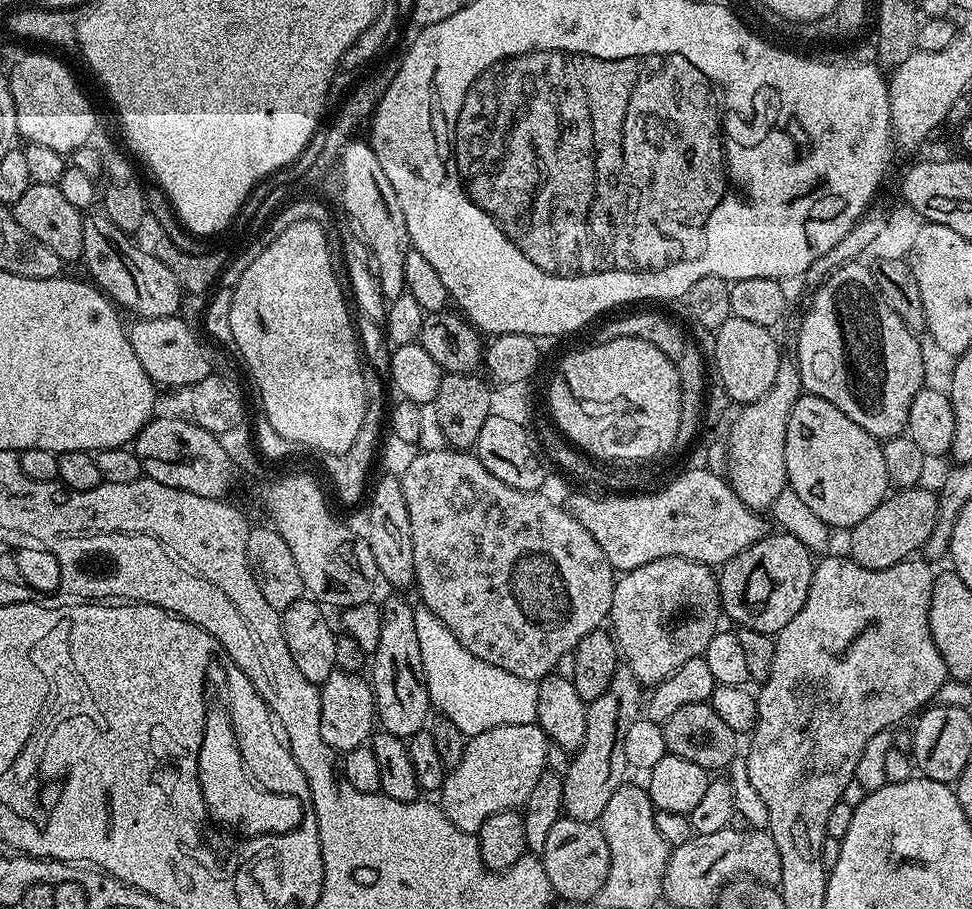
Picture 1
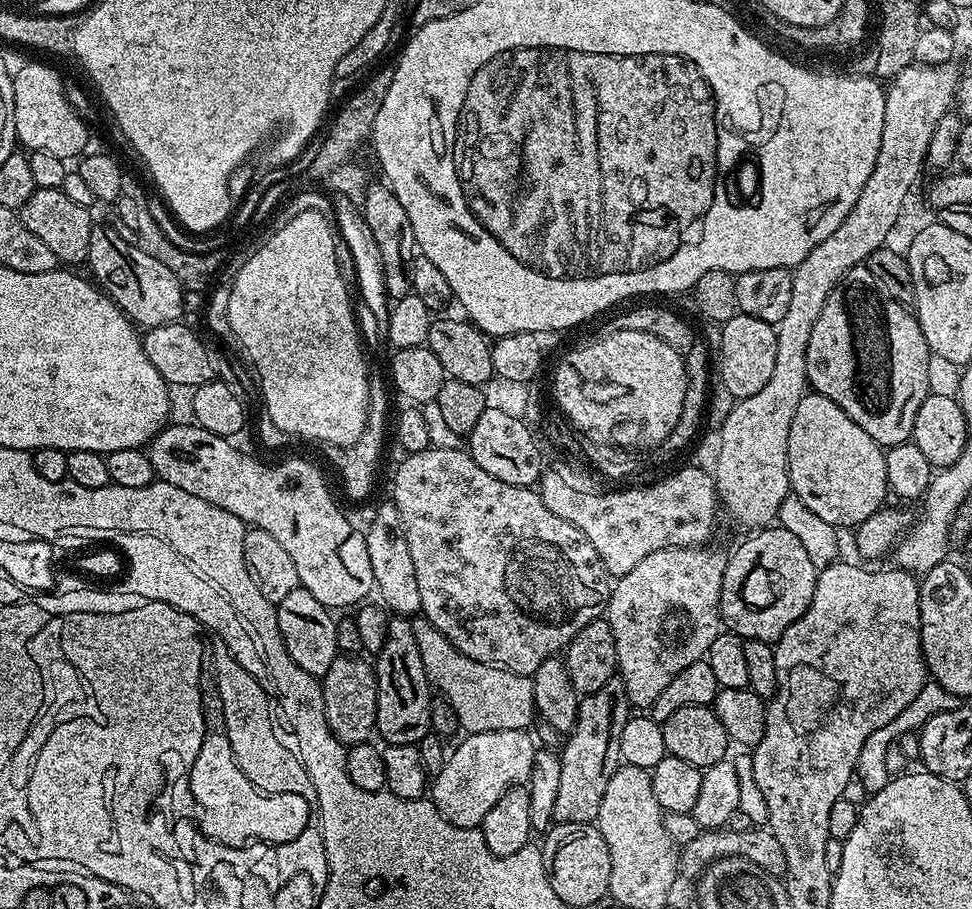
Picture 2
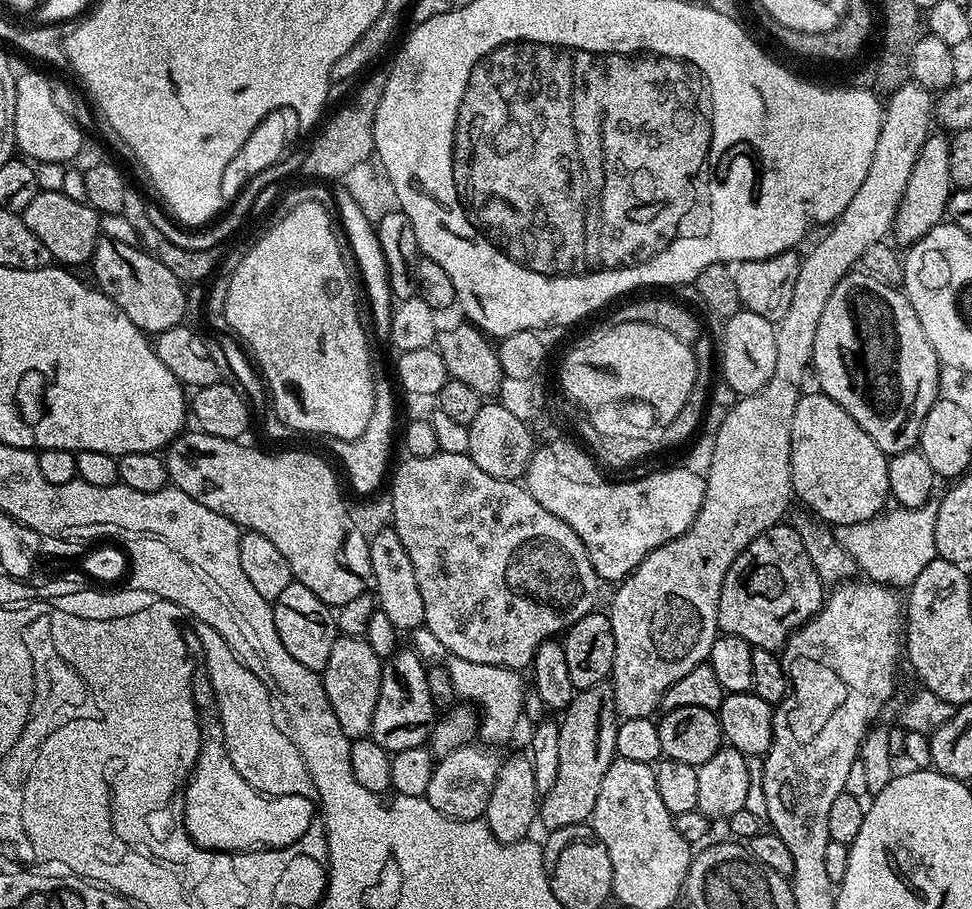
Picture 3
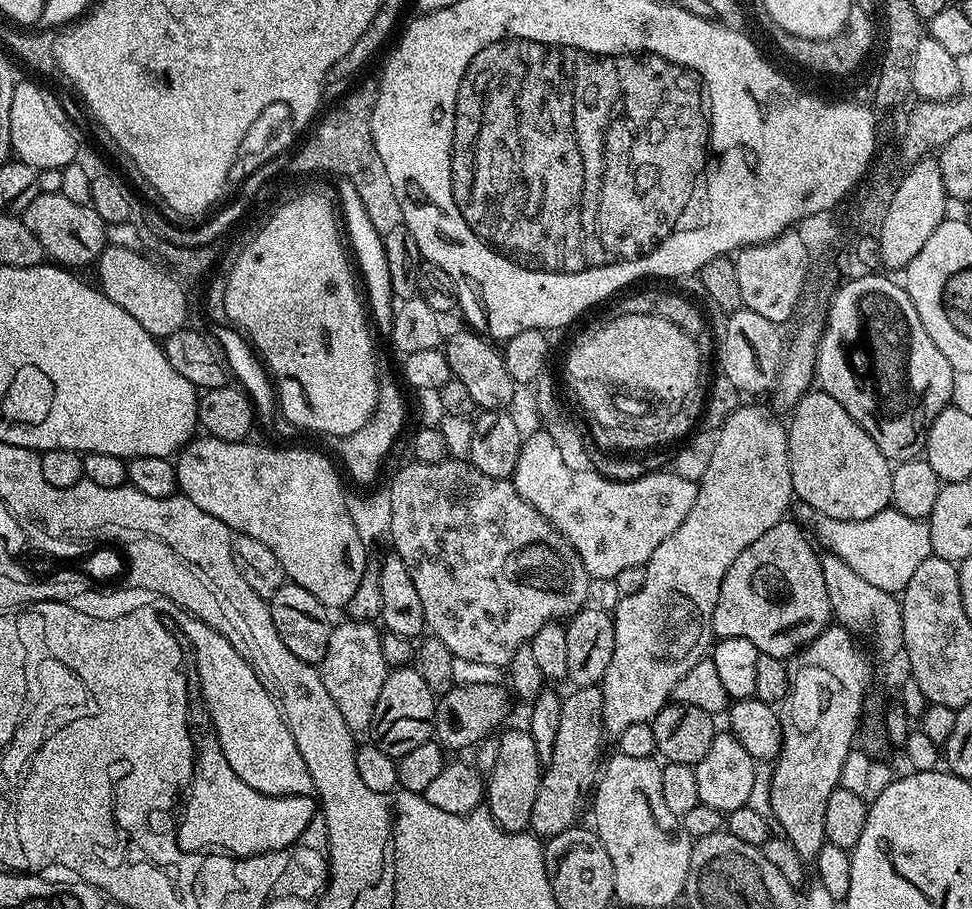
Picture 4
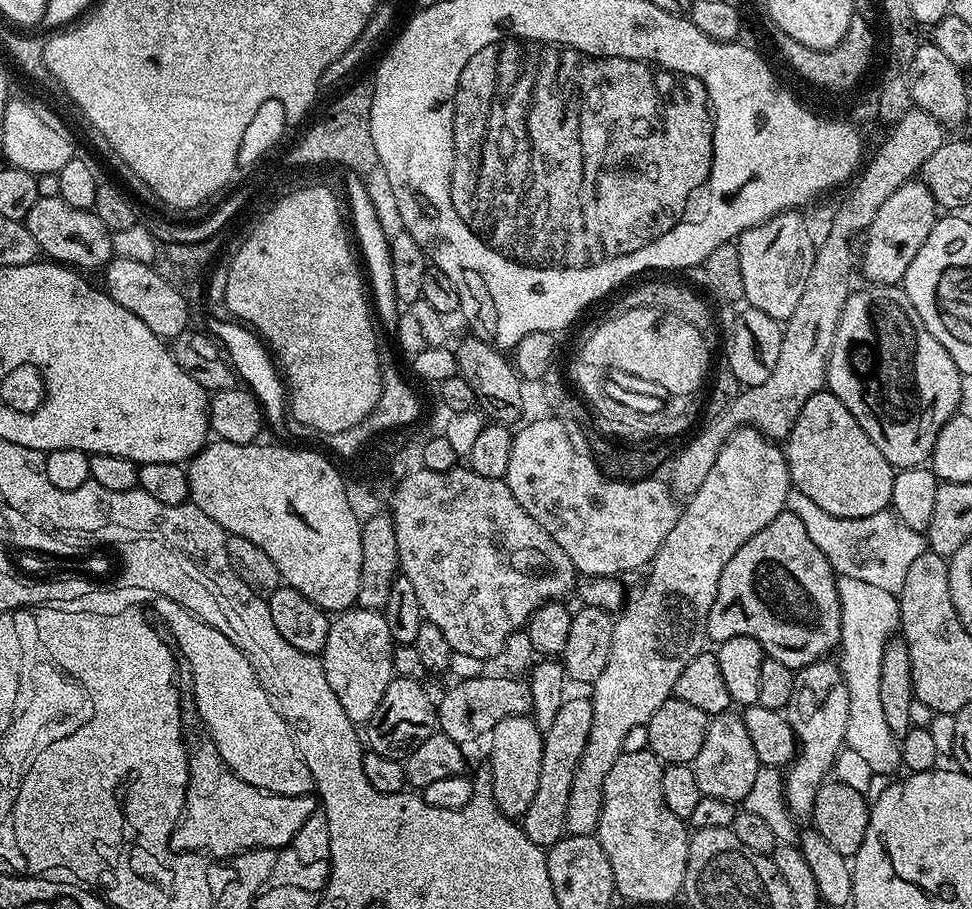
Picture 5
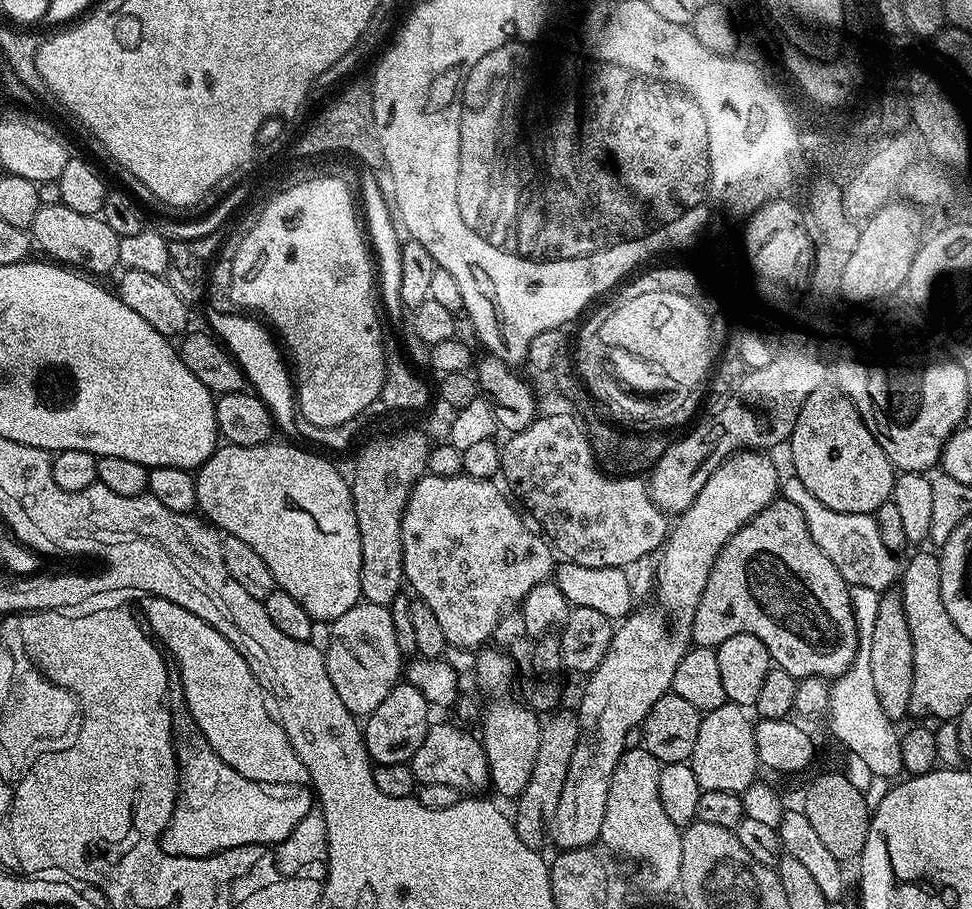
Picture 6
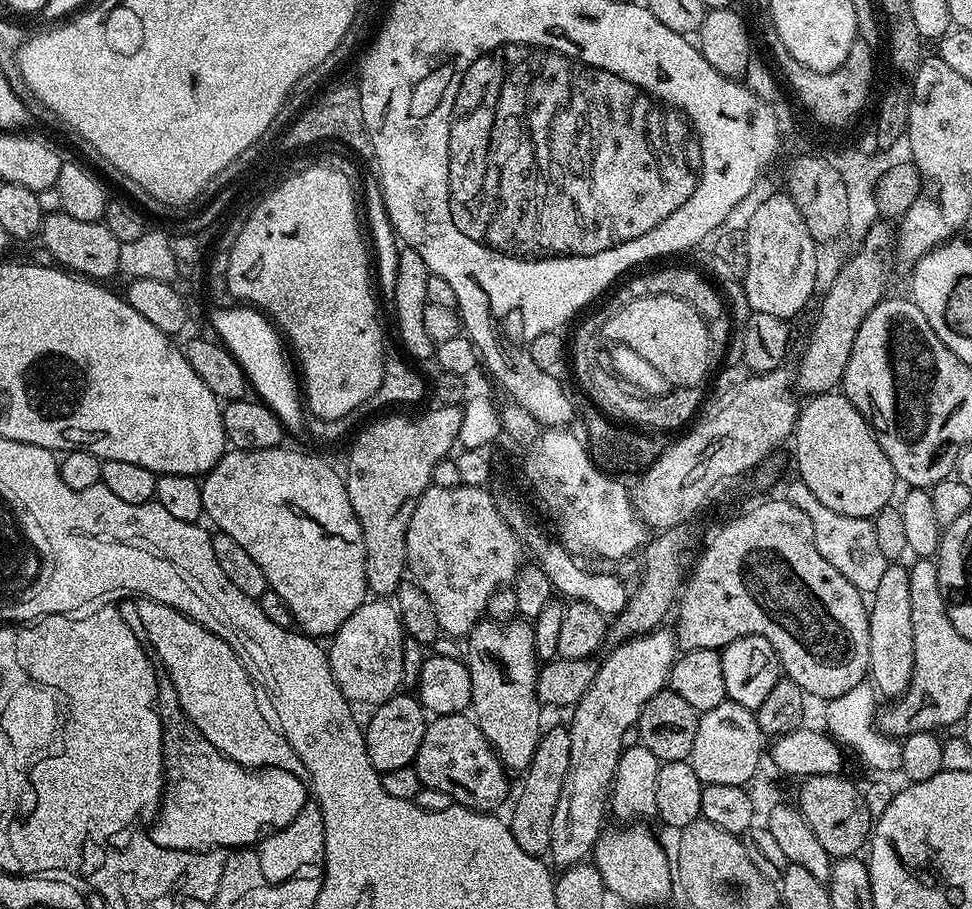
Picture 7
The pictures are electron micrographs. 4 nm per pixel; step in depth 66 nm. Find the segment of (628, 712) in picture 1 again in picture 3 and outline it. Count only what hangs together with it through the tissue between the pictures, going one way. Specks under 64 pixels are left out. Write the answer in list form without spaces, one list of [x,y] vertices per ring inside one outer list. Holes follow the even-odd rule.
[[[605,682],[598,686],[590,686],[589,688],[581,688],[573,695],[571,702],[567,708],[563,709],[562,715],[559,717],[558,723],[560,733],[558,734],[558,778],[554,778],[554,786],[550,786],[548,792],[543,793],[542,799],[538,805],[538,820],[542,825],[545,824],[545,829],[565,828],[566,826],[574,826],[575,824],[583,824],[591,821],[592,811],[594,810],[594,802],[598,802],[598,789],[602,786],[602,777],[605,776],[606,770],[612,765],[613,760],[617,759],[616,755],[616,725],[618,723],[618,713],[616,711],[616,703],[614,702],[614,690],[611,683]]]

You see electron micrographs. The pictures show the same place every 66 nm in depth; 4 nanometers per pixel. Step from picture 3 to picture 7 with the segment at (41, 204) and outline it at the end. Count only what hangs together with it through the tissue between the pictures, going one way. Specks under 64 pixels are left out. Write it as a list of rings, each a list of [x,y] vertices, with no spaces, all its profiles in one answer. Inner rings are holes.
[[[49,212],[45,215],[38,237],[42,248],[53,255],[55,263],[81,278],[93,282],[108,282],[112,275],[120,272],[120,243],[102,222],[81,222],[70,218],[65,212]]]

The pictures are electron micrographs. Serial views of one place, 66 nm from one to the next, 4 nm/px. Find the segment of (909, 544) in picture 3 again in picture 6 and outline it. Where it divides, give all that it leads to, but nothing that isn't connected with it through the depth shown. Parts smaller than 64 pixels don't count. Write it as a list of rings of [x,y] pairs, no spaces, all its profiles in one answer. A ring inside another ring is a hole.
[[[794,474],[789,475],[782,484],[783,499],[794,502],[798,510],[806,518],[806,526],[810,526],[810,538],[834,562],[834,566],[842,574],[842,578],[849,585],[858,588],[869,588],[881,594],[889,591],[897,583],[902,572],[901,561],[896,561],[894,553],[888,549],[884,536],[880,533],[880,524],[877,517],[871,512],[866,514],[846,514],[838,510],[830,510],[830,506],[822,506],[806,486]]]

